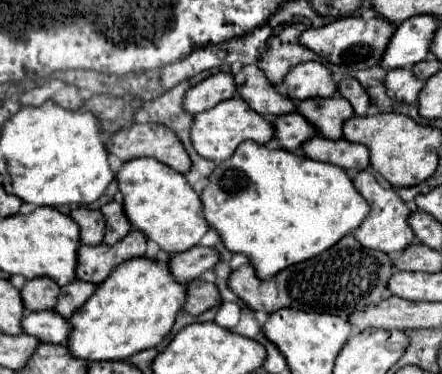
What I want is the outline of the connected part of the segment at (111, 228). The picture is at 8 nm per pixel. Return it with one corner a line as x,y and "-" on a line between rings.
106,203
102,207
102,213
106,217
106,235
104,235
104,243
114,245
116,241
120,241
130,229
132,225
128,223
128,217
124,215
124,207
122,203

